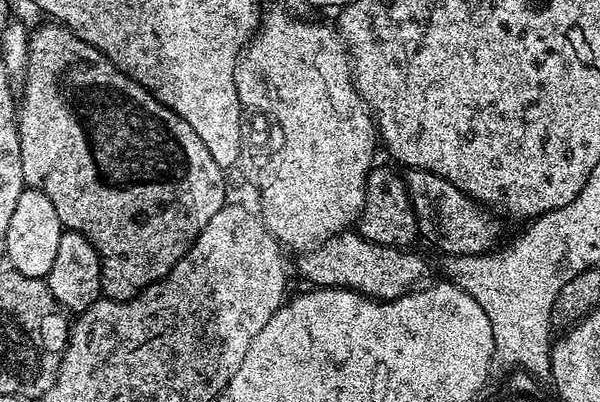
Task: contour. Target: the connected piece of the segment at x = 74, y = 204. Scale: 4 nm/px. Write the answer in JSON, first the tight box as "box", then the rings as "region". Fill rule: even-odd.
{"box":[16,22,226,300],"region":[[[44,22],[37,32],[33,31],[28,37],[28,65],[26,66],[25,90],[18,100],[18,123],[16,129],[20,135],[20,153],[22,154],[22,174],[25,185],[37,188],[50,202],[54,202],[54,211],[64,224],[65,229],[77,232],[88,239],[96,247],[100,256],[100,290],[107,299],[129,300],[134,298],[141,290],[148,288],[154,282],[164,279],[166,274],[172,272],[173,266],[191,250],[192,244],[198,234],[222,210],[226,203],[224,197],[225,169],[210,158],[210,150],[206,150],[206,142],[194,134],[190,122],[186,122],[174,110],[158,102],[152,93],[148,92],[134,82],[124,72],[119,72],[108,59],[98,51],[90,42],[82,42],[78,34],[74,34],[64,25],[55,22]]]}

